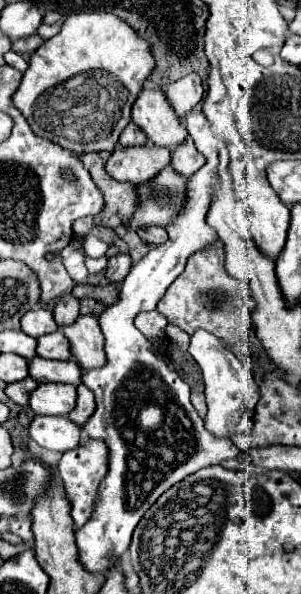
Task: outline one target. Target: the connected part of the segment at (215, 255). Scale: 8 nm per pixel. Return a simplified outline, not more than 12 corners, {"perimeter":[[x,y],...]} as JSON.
{"perimeter":[[224,245],[190,255],[158,303],[172,325],[206,329],[240,359],[254,325],[250,287]]}

